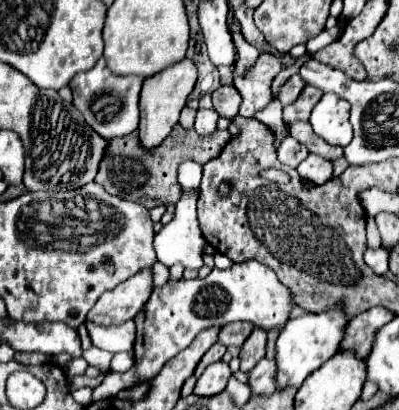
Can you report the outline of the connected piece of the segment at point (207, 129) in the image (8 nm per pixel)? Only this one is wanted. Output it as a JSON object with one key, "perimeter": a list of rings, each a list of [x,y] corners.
{"perimeter":[[[199,108],[197,110],[197,118],[195,118],[195,132],[199,136],[209,136],[217,130],[217,120],[219,120],[219,114],[211,108],[211,110],[203,110]]]}

